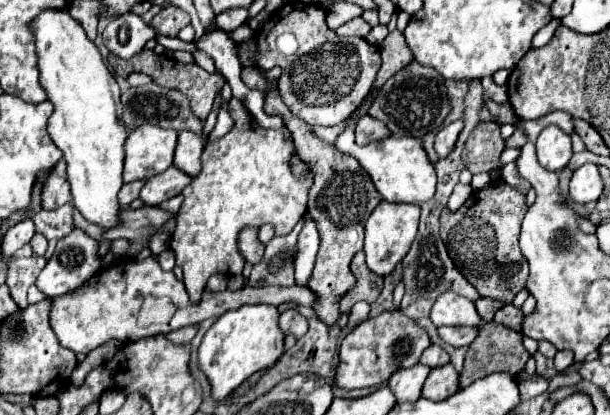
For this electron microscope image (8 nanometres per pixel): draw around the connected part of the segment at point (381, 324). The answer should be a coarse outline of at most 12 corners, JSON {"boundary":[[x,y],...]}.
{"boundary":[[400,310],[358,324],[340,344],[336,386],[380,386],[418,364],[424,328]]}

